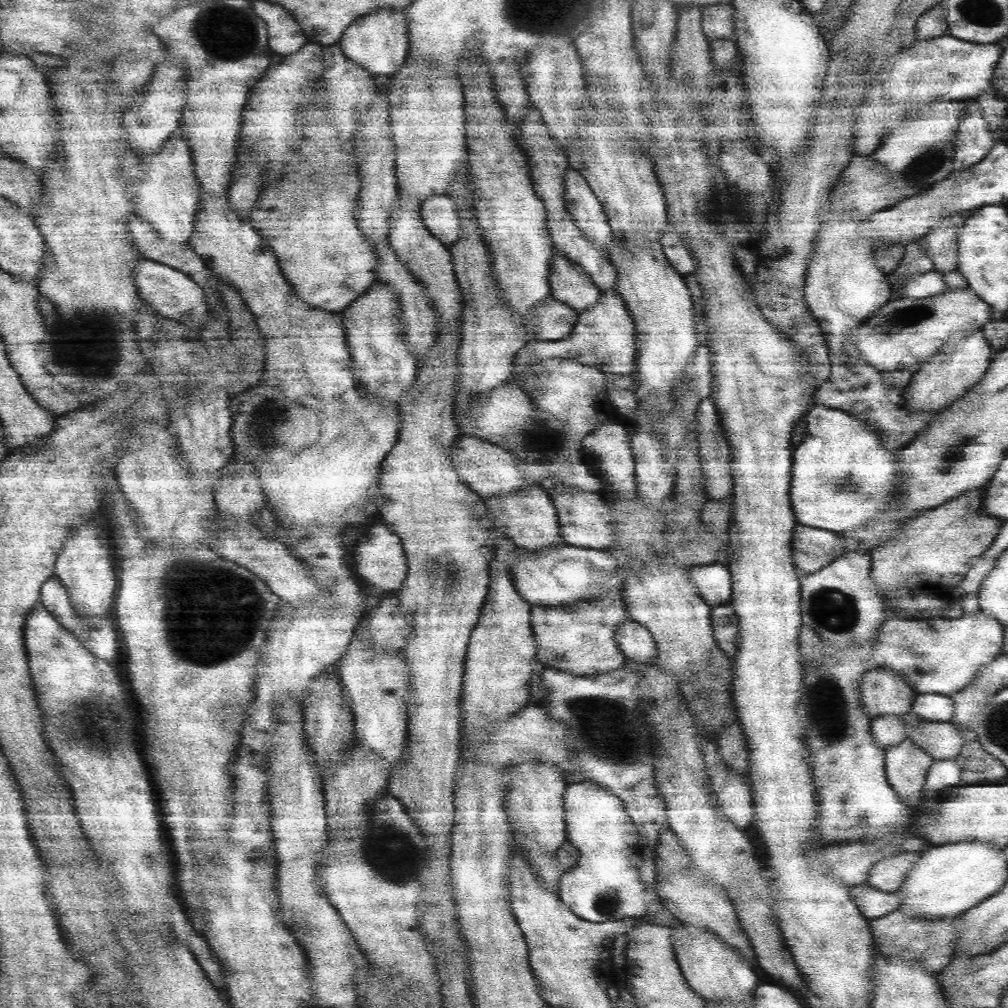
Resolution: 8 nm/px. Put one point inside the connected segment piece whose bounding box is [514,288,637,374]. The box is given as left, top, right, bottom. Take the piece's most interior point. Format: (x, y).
(605, 334)

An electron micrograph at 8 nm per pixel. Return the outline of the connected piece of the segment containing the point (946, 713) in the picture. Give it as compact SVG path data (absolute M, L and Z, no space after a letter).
M918 694L911 714L922 720L948 722L954 716L953 698L944 694Z

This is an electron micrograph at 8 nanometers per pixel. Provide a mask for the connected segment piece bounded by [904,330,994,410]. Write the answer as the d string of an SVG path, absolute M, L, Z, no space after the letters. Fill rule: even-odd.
M983 330L970 333L969 338L963 342L945 346L926 364L922 364L922 370L918 370L912 378L912 382L906 385L906 392L904 392L906 406L914 408L914 410L940 410L940 408L952 404L956 398L963 397L986 374L993 360L993 353Z

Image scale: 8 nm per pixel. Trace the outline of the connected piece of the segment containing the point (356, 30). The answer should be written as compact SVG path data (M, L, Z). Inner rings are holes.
M390 7L375 9L358 17L345 28L339 45L346 57L374 74L392 74L402 68L408 54L408 15Z

